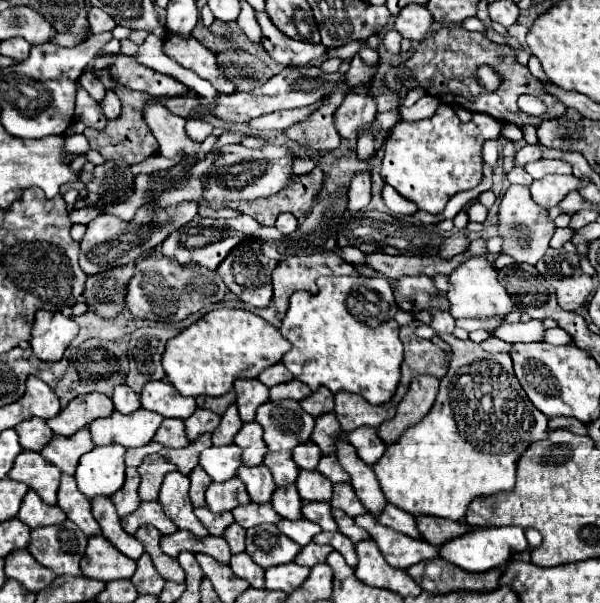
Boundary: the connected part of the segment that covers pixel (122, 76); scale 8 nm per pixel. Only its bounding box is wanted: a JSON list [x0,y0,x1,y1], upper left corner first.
[101,53,187,97]

